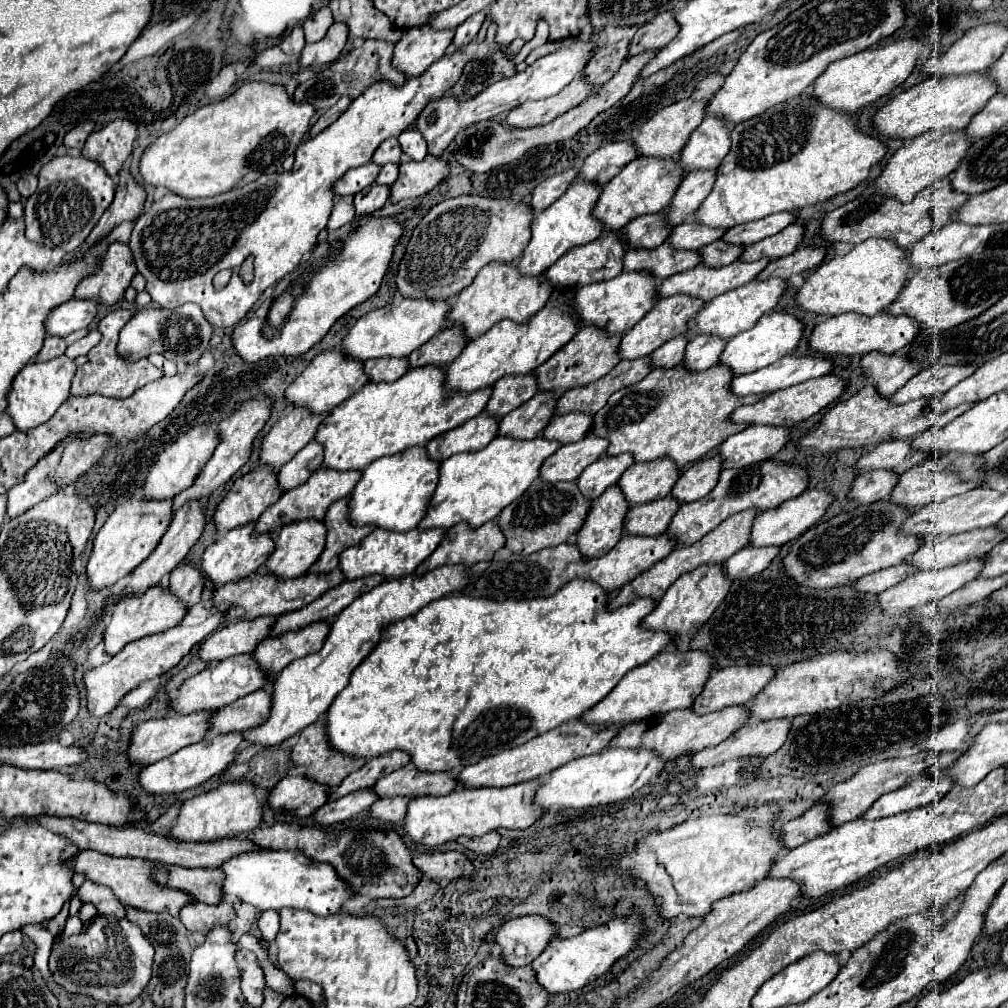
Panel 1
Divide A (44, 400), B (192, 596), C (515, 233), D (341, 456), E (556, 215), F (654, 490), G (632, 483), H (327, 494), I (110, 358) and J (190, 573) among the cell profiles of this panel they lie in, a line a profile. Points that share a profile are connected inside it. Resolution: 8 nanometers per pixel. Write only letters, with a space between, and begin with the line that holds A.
A
B J
C
D
E
F G
H
I

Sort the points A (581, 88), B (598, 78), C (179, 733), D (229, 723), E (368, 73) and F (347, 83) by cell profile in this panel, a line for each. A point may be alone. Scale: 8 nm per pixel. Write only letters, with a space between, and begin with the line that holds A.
A
B
C
D
E F

